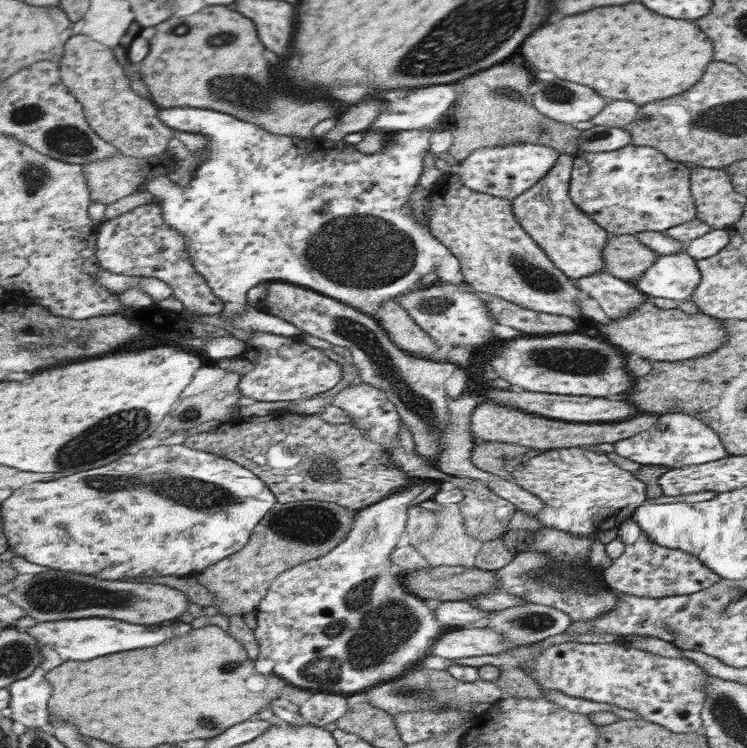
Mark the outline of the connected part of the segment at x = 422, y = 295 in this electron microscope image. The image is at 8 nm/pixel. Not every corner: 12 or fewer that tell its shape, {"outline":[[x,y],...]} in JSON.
{"outline":[[467,284],[393,297],[440,349],[477,349],[495,319]]}

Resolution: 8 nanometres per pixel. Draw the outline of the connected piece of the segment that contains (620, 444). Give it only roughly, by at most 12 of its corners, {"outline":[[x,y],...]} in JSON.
{"outline":[[683,413],[614,442],[640,465],[677,468],[729,456],[717,432]]}

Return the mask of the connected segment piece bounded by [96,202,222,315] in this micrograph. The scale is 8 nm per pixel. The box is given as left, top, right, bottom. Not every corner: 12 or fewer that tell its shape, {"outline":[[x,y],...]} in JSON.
{"outline":[[161,203],[105,221],[96,254],[118,275],[155,277],[195,313],[222,299],[190,261]]}

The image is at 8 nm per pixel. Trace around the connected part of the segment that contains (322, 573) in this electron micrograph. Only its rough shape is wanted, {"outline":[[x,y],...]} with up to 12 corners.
{"outline":[[433,481],[359,509],[255,608],[272,676],[348,696],[441,634],[387,554]]}

